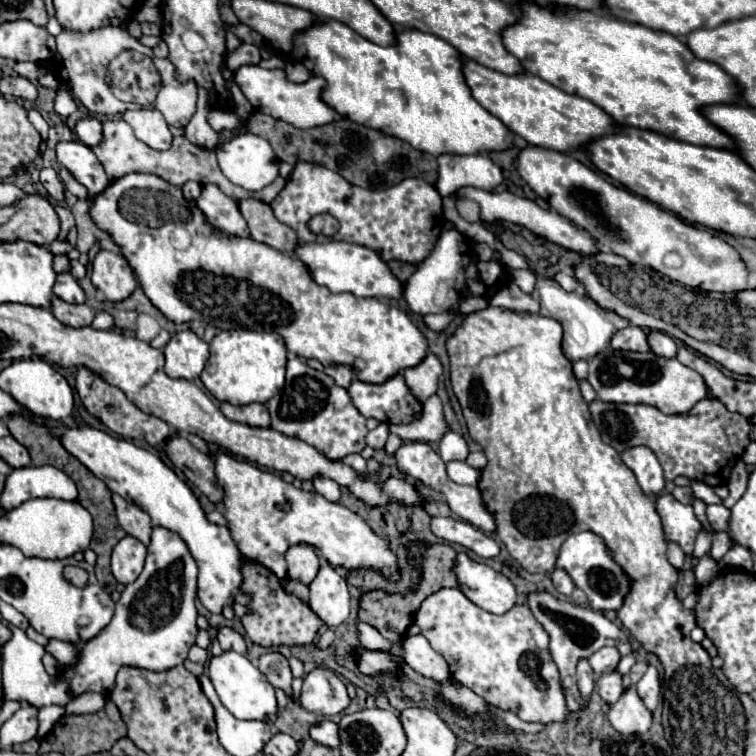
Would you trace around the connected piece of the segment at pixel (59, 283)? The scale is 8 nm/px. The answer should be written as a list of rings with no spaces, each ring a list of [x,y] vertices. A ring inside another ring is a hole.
[[[70,272],[58,274],[56,284],[54,284],[54,296],[62,298],[68,304],[82,304],[86,300],[84,290],[78,286],[76,278]]]

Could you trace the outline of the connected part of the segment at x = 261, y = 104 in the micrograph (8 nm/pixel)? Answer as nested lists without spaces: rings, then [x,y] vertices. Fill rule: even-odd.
[[[242,66],[236,72],[236,82],[244,92],[244,96],[250,100],[250,104],[254,106],[254,110],[268,114],[272,118],[284,120],[296,128],[314,128],[342,118],[336,110],[332,110],[322,100],[322,90],[326,86],[326,80],[322,76],[310,74],[306,82],[298,84],[298,82],[290,82],[284,70],[264,70],[260,66]]]

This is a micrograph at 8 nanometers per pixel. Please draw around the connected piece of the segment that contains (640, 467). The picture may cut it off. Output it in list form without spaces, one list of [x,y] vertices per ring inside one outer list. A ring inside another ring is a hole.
[[[644,446],[626,448],[620,456],[622,456],[624,464],[634,472],[634,476],[646,496],[658,496],[664,490],[662,466],[650,448],[644,448]]]

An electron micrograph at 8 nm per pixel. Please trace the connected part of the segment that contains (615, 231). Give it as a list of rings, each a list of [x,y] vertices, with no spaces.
[[[528,146],[518,156],[518,176],[524,178],[530,188],[552,206],[552,210],[580,230],[586,230],[604,252],[624,256],[632,264],[650,266],[670,280],[704,292],[736,294],[748,288],[748,270],[740,254],[728,242],[712,236],[708,230],[686,224],[672,212],[626,188],[606,182],[570,154]]]

